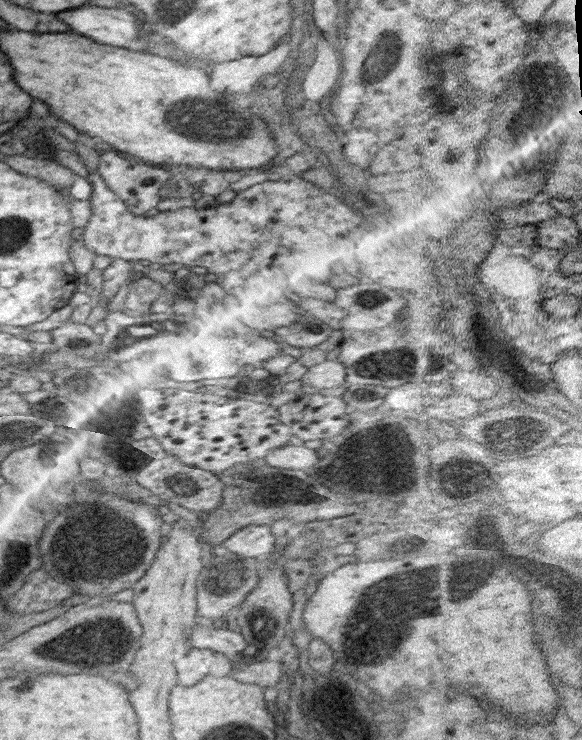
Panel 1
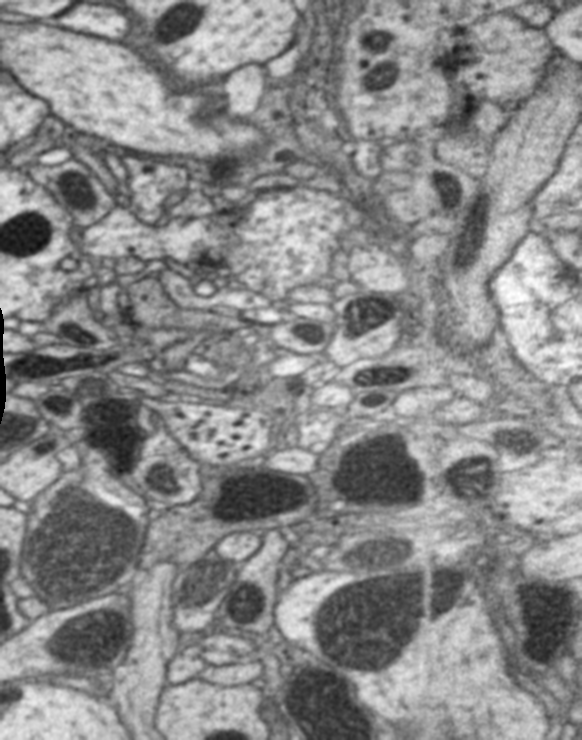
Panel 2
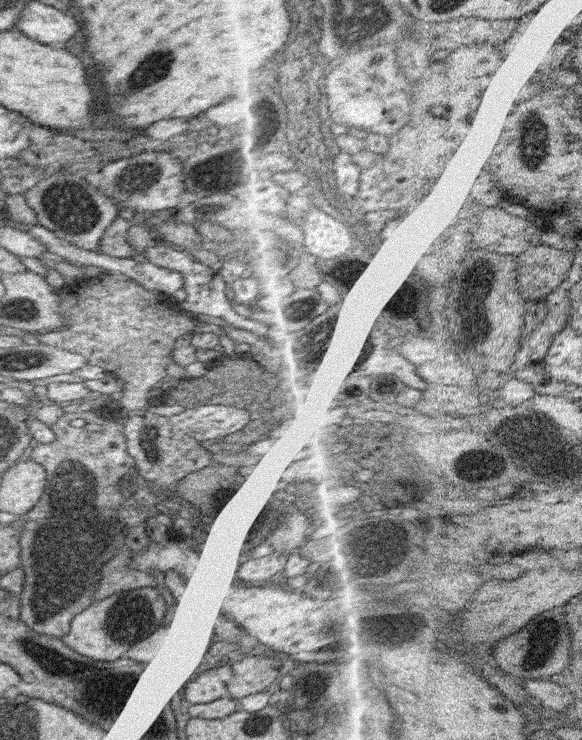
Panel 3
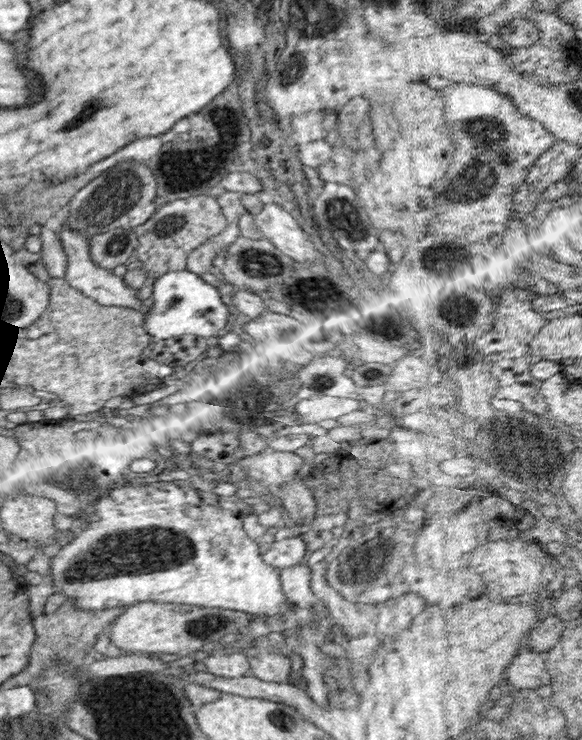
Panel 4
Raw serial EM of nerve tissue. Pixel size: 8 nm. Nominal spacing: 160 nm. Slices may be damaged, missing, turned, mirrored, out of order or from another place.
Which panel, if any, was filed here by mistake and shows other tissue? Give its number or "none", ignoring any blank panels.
none

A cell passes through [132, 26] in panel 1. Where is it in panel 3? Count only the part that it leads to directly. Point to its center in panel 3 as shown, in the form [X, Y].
[44, 23]

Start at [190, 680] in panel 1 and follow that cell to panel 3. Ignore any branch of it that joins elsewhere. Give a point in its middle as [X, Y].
[212, 685]

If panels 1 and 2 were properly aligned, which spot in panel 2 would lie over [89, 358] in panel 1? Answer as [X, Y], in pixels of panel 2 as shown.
[105, 357]

